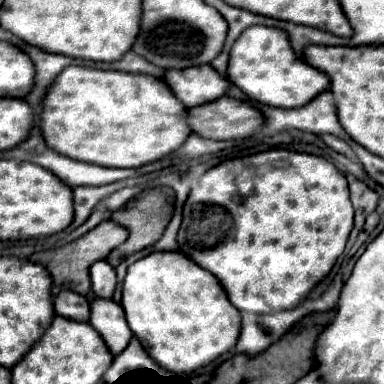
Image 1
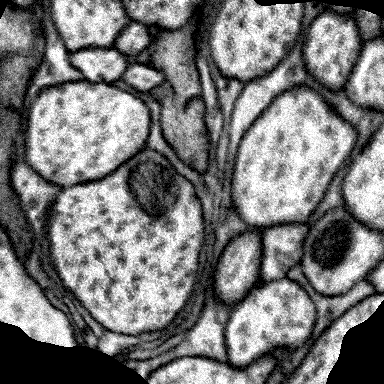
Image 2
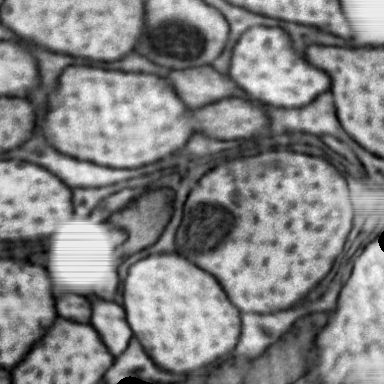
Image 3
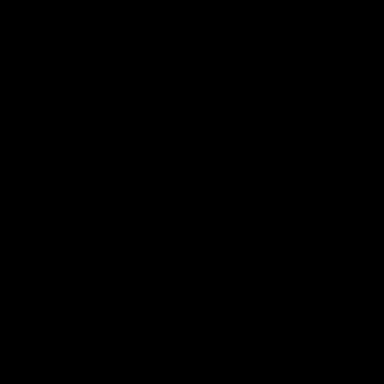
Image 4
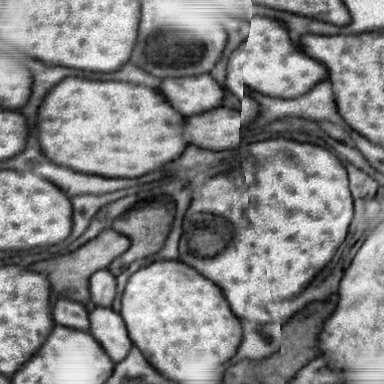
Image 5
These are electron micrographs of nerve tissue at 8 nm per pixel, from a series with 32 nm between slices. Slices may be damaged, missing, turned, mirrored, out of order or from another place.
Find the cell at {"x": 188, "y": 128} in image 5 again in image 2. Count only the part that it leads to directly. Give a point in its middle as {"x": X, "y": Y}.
{"x": 237, "y": 273}

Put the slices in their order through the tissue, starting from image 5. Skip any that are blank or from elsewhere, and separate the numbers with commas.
5, 1, 3, 2

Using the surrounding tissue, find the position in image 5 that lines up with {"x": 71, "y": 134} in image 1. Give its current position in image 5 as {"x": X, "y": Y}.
{"x": 71, "y": 144}

